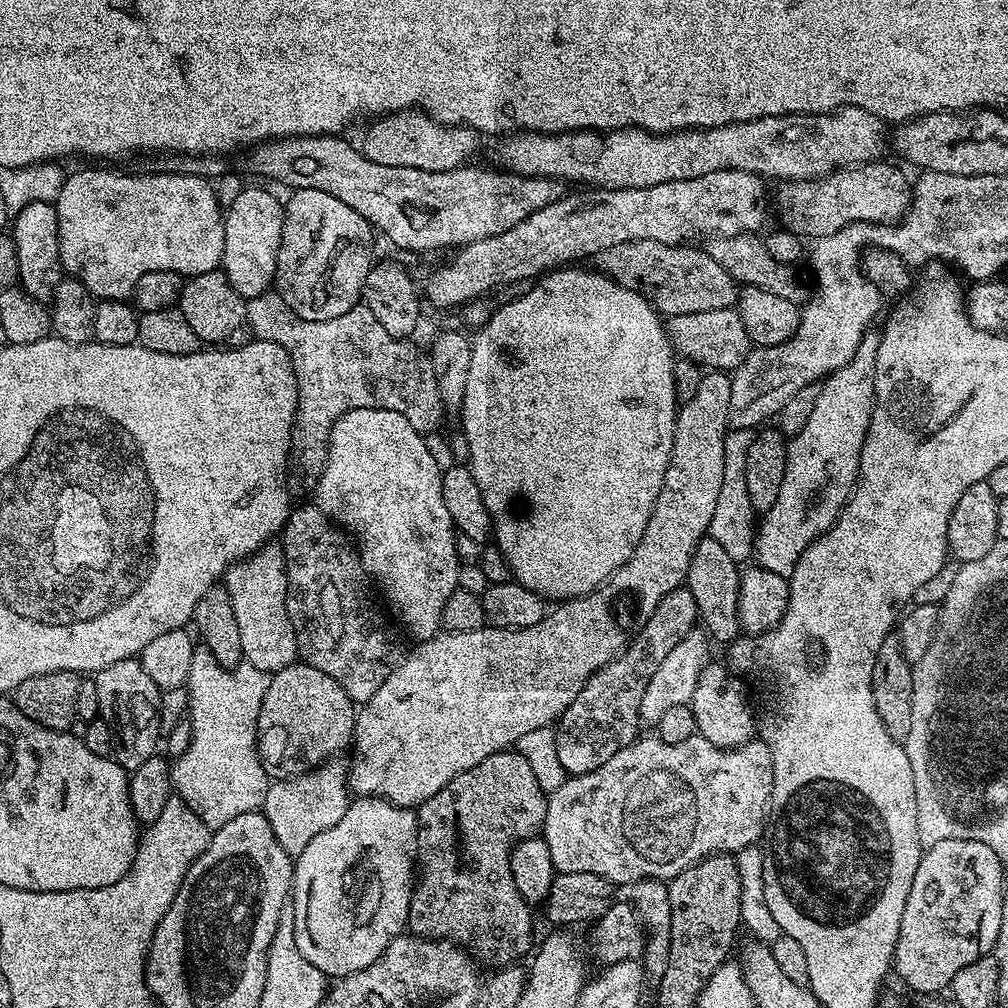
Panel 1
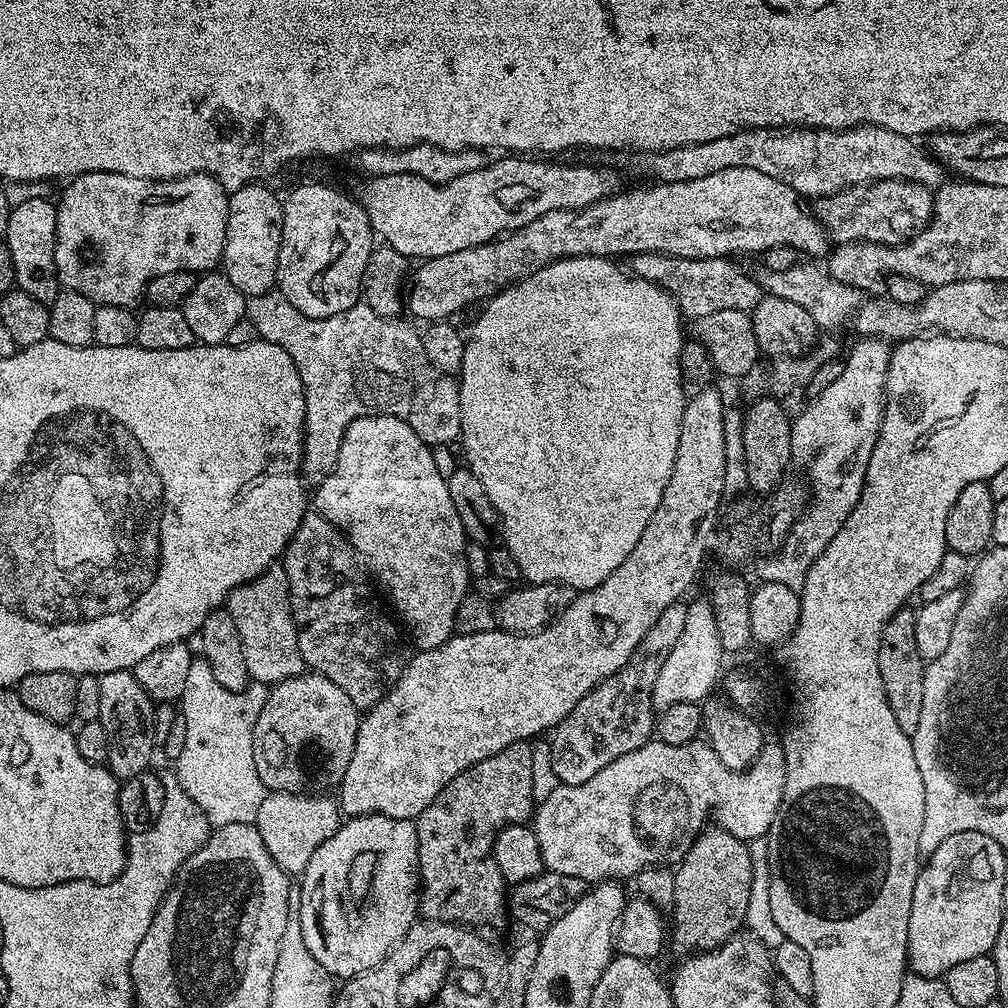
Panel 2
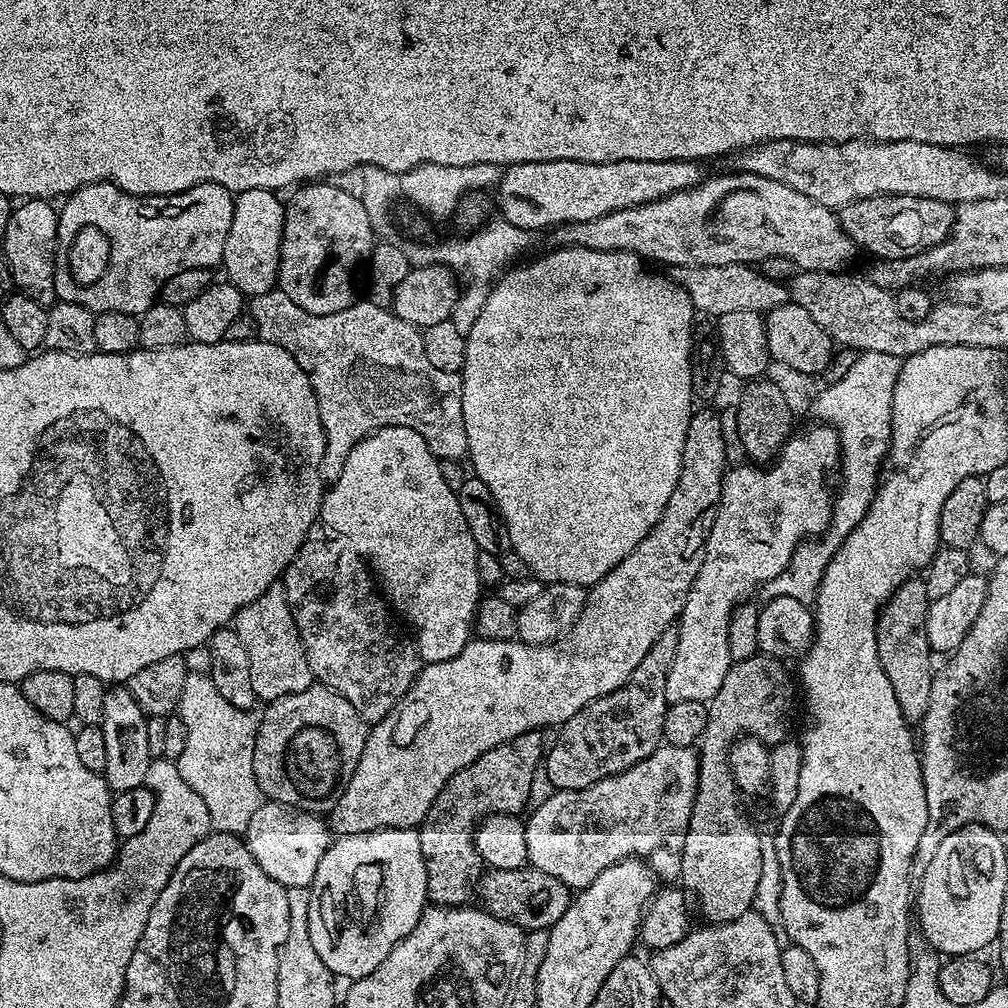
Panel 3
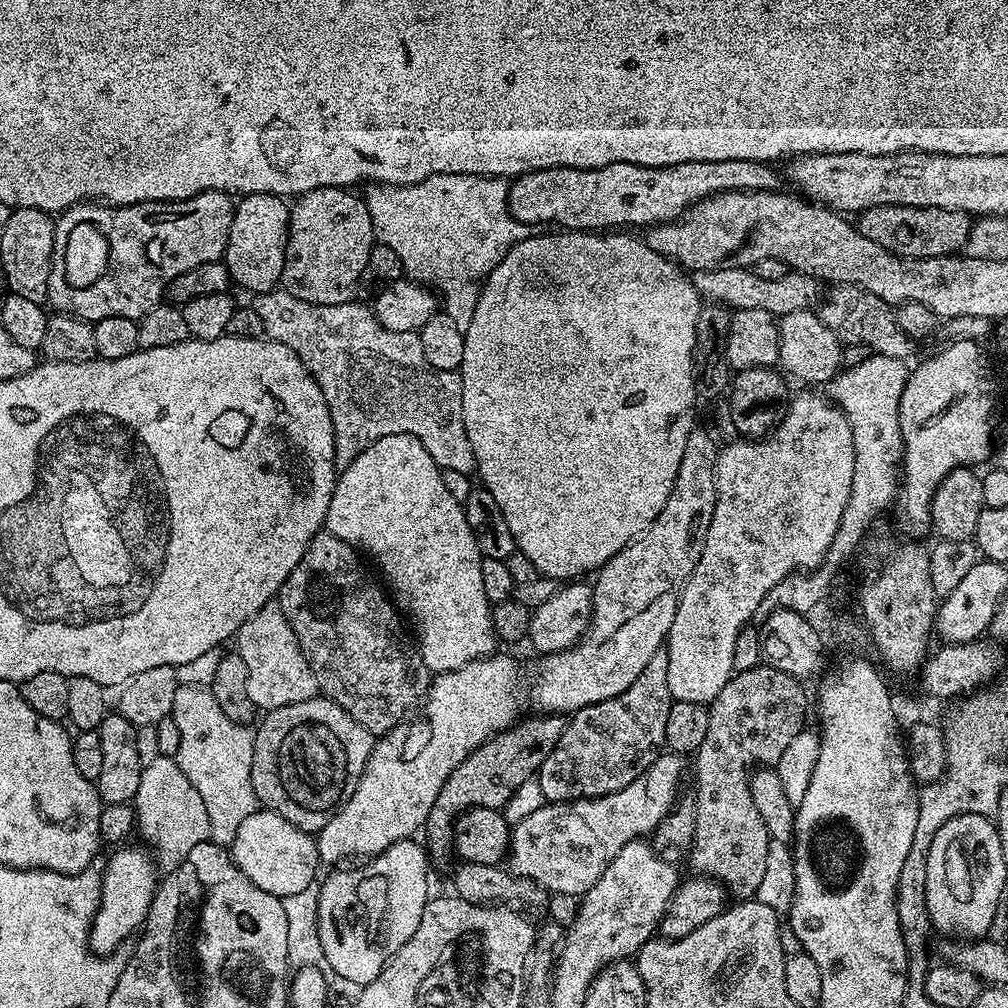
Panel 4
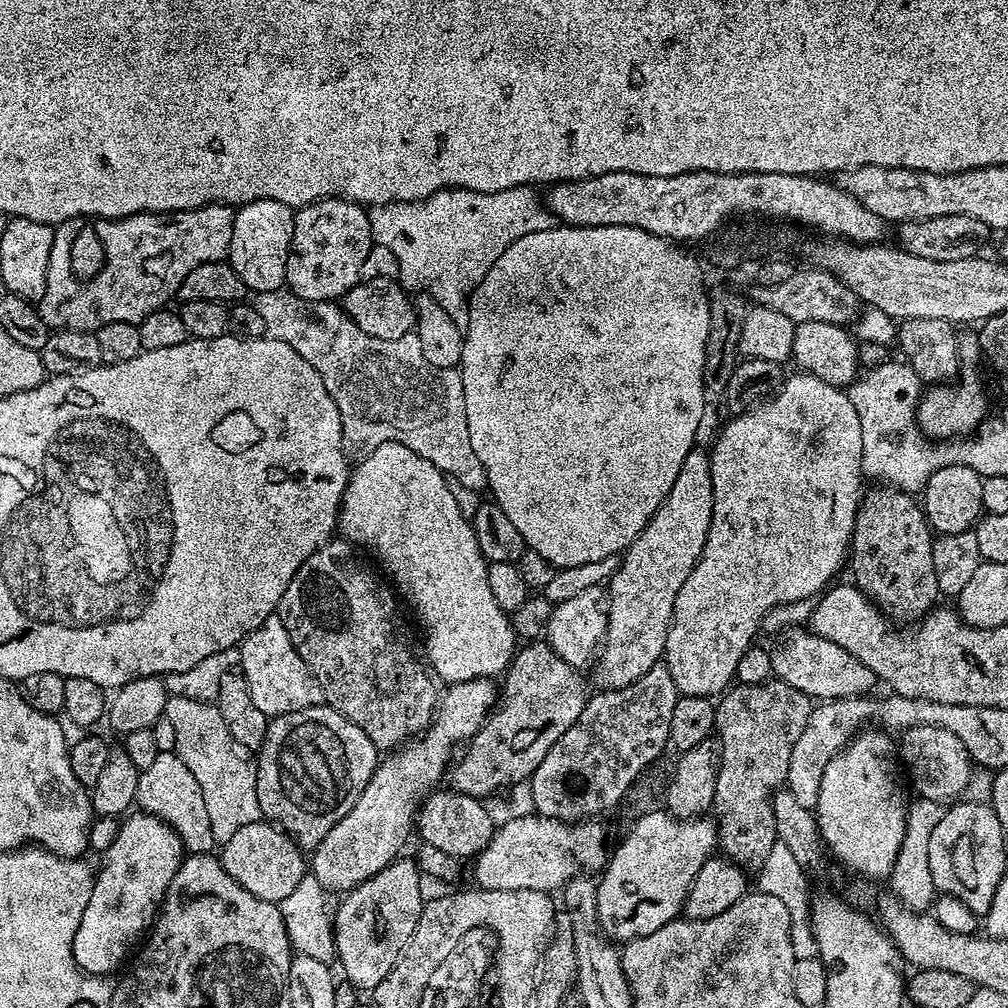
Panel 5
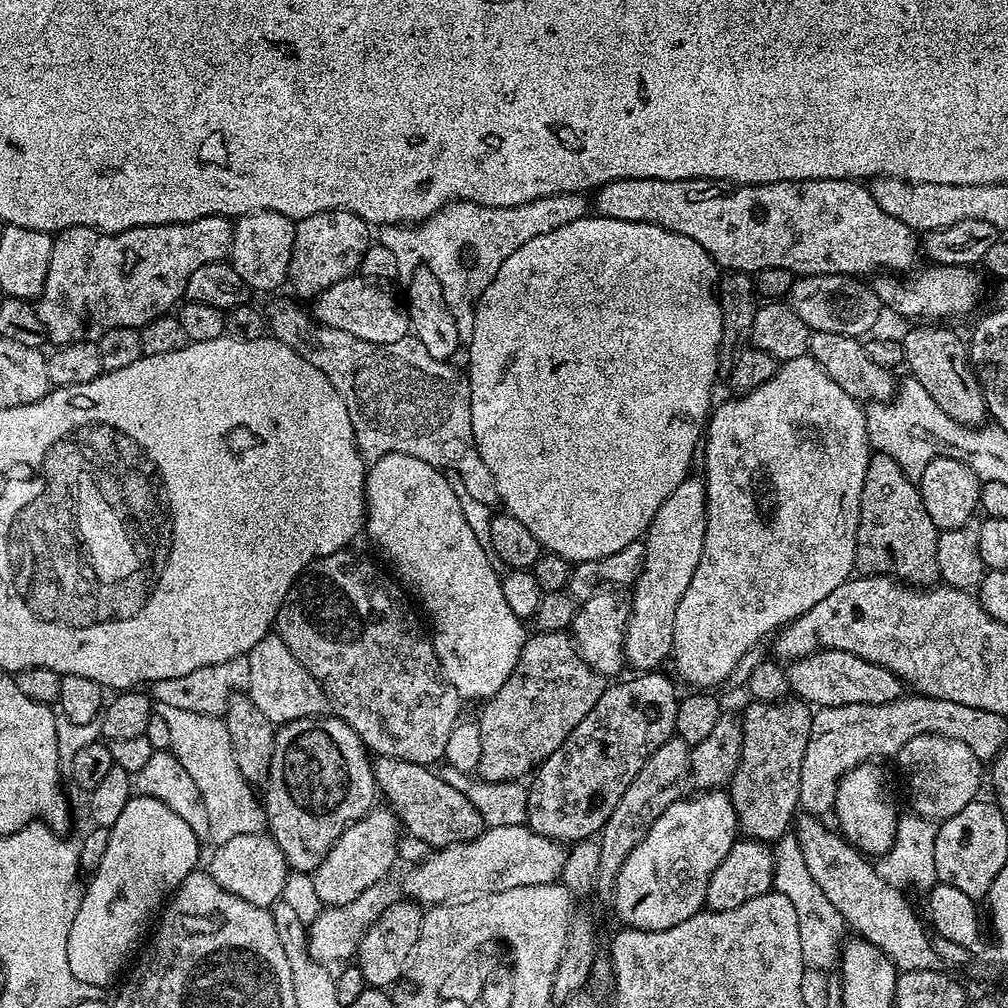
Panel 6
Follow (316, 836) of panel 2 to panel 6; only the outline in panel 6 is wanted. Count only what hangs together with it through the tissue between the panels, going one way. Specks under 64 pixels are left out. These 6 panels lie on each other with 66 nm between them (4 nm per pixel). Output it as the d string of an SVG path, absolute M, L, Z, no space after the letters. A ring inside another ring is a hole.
M259 832L258 834L238 834L238 838L230 838L230 842L215 845L216 853L212 861L206 865L207 871L230 894L242 898L259 908L271 909L277 900L285 895L284 883L290 877L290 869L278 842L271 835Z

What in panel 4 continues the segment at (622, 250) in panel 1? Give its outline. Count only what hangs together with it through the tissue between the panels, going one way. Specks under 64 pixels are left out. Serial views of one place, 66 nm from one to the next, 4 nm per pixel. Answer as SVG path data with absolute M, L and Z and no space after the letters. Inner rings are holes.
M723 268L697 272L692 276L692 285L698 290L701 301L709 305L723 306L729 310L766 310L777 318L811 309L817 303L816 295L821 288L813 276L801 272L790 270L782 278L762 278L752 268Z

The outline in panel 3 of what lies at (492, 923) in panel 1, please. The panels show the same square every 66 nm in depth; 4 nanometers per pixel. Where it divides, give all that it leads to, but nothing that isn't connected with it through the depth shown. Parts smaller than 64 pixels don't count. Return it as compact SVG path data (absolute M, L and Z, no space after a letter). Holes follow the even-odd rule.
M539 731L518 734L510 742L502 742L502 746L494 746L494 750L486 750L482 758L470 762L434 798L434 806L426 814L426 818L420 823L418 829L422 842L422 858L426 862L426 882L428 883L428 898L433 905L445 908L459 908L467 905L468 900L477 895L478 885L482 877L482 861L476 849L476 826L485 816L498 814L510 814L515 816L523 813L530 798L530 786L534 779L534 772L542 764L542 757L546 748Z

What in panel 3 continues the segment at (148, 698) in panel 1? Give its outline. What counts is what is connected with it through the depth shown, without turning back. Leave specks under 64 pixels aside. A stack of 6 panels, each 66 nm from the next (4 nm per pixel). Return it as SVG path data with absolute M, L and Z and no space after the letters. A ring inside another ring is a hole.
M112 686L105 691L99 723L102 734L106 734L106 770L102 775L113 793L145 787L146 770L154 759L147 738L148 719L127 686Z

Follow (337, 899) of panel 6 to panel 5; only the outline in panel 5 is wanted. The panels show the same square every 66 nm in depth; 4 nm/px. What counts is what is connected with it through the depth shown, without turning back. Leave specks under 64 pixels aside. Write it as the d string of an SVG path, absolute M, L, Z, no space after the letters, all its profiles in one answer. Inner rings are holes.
M485 678L483 680L467 680L466 682L458 682L457 684L451 685L447 690L448 693L443 693L442 699L438 704L438 715L433 719L432 723L428 725L426 731L419 738L413 738L408 741L407 744L389 751L387 753L388 756L379 761L376 765L376 769L374 770L374 774L370 778L370 782L366 782L366 790L362 790L362 794L358 798L358 802L354 802L354 810L350 810L350 814L346 814L346 818L342 818L342 822L338 822L334 826L334 830L330 830L330 834L326 834L322 838L322 842L314 849L310 856L310 875L314 878L318 878L318 882L322 882L322 886L326 889L330 894L343 894L350 891L351 888L356 888L362 882L366 882L371 876L374 874L378 874L386 867L386 865L392 863L393 860L397 859L401 855L400 847L403 846L404 843L408 840L408 835L413 835L414 832L414 821L416 819L416 814L420 810L421 804L424 802L425 796L432 795L434 789L437 787L436 784L440 779L445 779L446 773L450 768L450 761L453 759L452 756L452 747L455 746L459 740L464 740L463 742L471 741L472 737L475 736L476 732L482 727L483 724L488 720L488 716L491 715L493 709L496 707L498 703L498 688L496 688L491 679Z

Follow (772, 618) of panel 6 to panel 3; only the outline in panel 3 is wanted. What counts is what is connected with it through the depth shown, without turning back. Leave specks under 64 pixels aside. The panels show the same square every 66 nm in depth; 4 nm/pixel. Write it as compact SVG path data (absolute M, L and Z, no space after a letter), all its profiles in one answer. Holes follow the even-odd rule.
M812 422L809 428L793 431L792 435L788 437L787 442L784 443L783 448L780 449L779 456L767 466L757 466L751 462L740 462L735 466L729 467L724 474L724 481L722 482L722 494L720 501L716 507L714 514L714 522L710 526L710 534L708 540L704 544L704 557L702 558L702 566L698 570L698 574L694 578L694 582L690 586L690 590L686 594L686 602L680 611L680 618L676 633L678 634L678 650L674 654L674 662L670 666L670 674L666 678L666 690L664 696L670 702L694 702L695 700L703 700L709 702L718 693L719 686L722 685L722 680L726 677L726 672L733 664L730 658L730 645L726 643L726 634L728 633L728 623L730 622L730 614L736 608L736 605L747 601L748 596L752 591L759 589L767 582L778 578L778 574L782 574L782 570L786 570L786 566L790 562L790 558L794 554L796 545L801 541L819 537L820 533L826 531L829 524L832 523L832 501L834 499L834 488L828 485L828 475L837 471L840 463L840 439L836 433L835 428L831 424L822 424L819 422Z

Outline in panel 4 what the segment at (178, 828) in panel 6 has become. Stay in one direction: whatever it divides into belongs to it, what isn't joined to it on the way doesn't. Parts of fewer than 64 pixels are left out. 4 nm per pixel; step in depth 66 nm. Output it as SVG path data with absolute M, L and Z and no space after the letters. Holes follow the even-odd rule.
M120 846L102 868L100 877L100 905L92 920L92 928L88 931L88 946L97 956L111 956L116 948L132 931L143 925L148 917L150 902L156 893L158 869L153 857L143 847L128 848Z

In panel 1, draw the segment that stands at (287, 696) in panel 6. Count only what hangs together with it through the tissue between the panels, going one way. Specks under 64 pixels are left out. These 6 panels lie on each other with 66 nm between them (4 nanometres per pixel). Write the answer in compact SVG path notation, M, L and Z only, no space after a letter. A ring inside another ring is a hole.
M280 542L263 544L253 556L236 561L226 573L226 587L234 606L234 619L238 622L238 638L242 638L244 660L269 674L298 660L294 626L286 610L287 585L286 558Z

